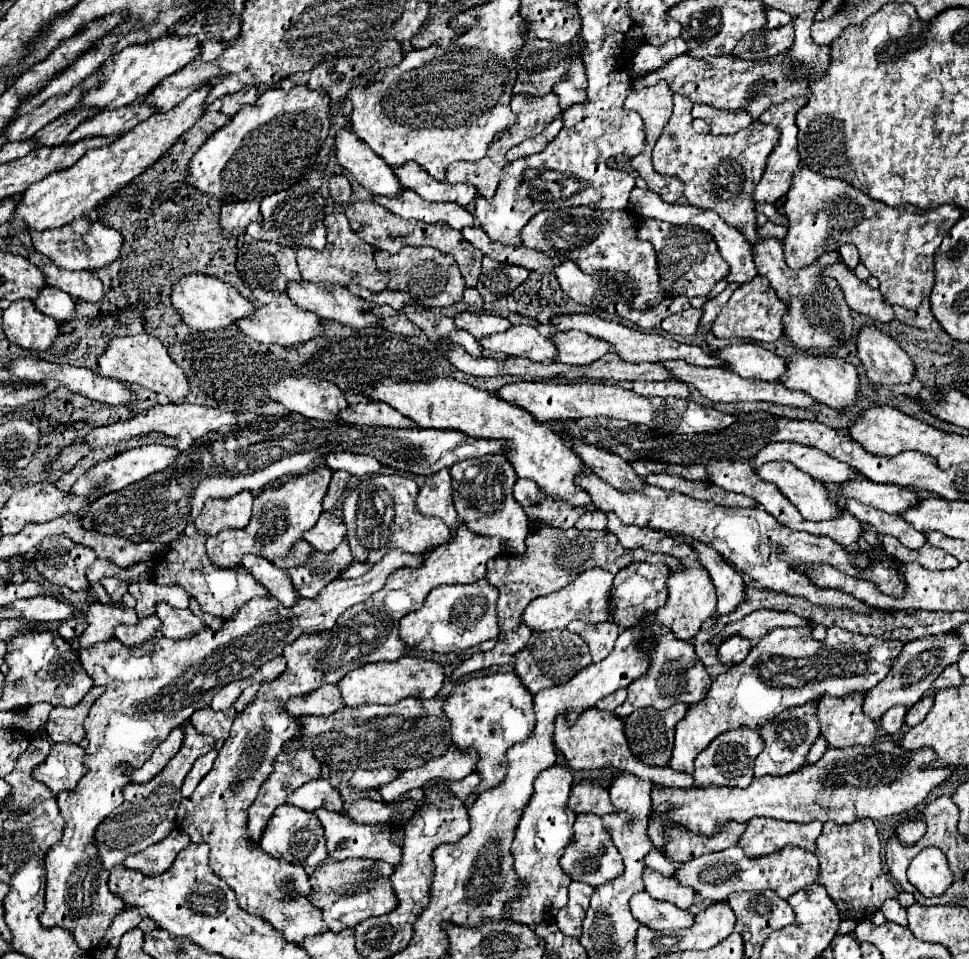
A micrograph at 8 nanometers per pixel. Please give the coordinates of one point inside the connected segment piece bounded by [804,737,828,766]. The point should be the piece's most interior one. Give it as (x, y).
(818, 749)

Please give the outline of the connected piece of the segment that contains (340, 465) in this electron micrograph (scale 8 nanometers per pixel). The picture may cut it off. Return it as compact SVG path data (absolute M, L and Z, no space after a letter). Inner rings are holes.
M332 453L332 455L324 455L326 465L336 471L336 469L346 469L348 473L362 477L362 475L372 475L372 473L380 473L382 465L368 457L368 455L356 455L356 453Z

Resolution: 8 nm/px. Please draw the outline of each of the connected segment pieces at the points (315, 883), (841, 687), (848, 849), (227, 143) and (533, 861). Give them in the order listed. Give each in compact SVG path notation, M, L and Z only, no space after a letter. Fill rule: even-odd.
M344 859L324 863L310 877L312 893L308 899L312 899L314 907L322 909L328 927L356 927L368 917L378 917L396 909L398 899L390 883L392 871L392 865L368 859Z
M812 627L770 631L756 647L752 647L744 663L734 665L728 673L714 679L708 695L700 703L690 705L686 717L676 725L676 739L668 767L692 773L696 755L704 751L714 737L730 729L744 725L752 731L760 731L784 709L816 701L824 693L846 697L852 691L868 691L876 687L890 671L900 649L900 641L866 637L840 627L830 627L824 643L812 639Z
M860 819L850 825L824 823L820 839L816 841L816 857L820 859L818 885L824 885L830 899L838 907L840 919L862 921L882 907L886 899L898 899L898 889L882 867L880 837L872 819Z
M294 85L292 89L268 89L254 105L244 105L236 117L230 119L220 131L216 131L192 157L188 183L208 197L218 197L222 201L262 201L264 197L290 189L302 183L318 165L318 153L328 137L330 129L330 99L322 89L310 89L306 85Z
M552 765L544 769L534 781L534 795L524 809L520 819L520 827L516 829L516 837L512 843L514 867L526 885L520 889L518 899L508 903L510 919L526 925L538 925L542 921L552 921L556 911L568 903L568 885L570 877L560 867L560 857L564 849L572 841L572 825L576 821L576 813L568 809L568 793L572 789L572 771L566 765Z

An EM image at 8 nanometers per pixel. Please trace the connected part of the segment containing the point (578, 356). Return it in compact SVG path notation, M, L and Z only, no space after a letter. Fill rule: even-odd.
M568 331L568 333L556 333L550 339L556 349L556 363L566 363L566 365L590 365L592 361L600 359L610 351L608 343L594 339L592 335L586 335L582 331Z

